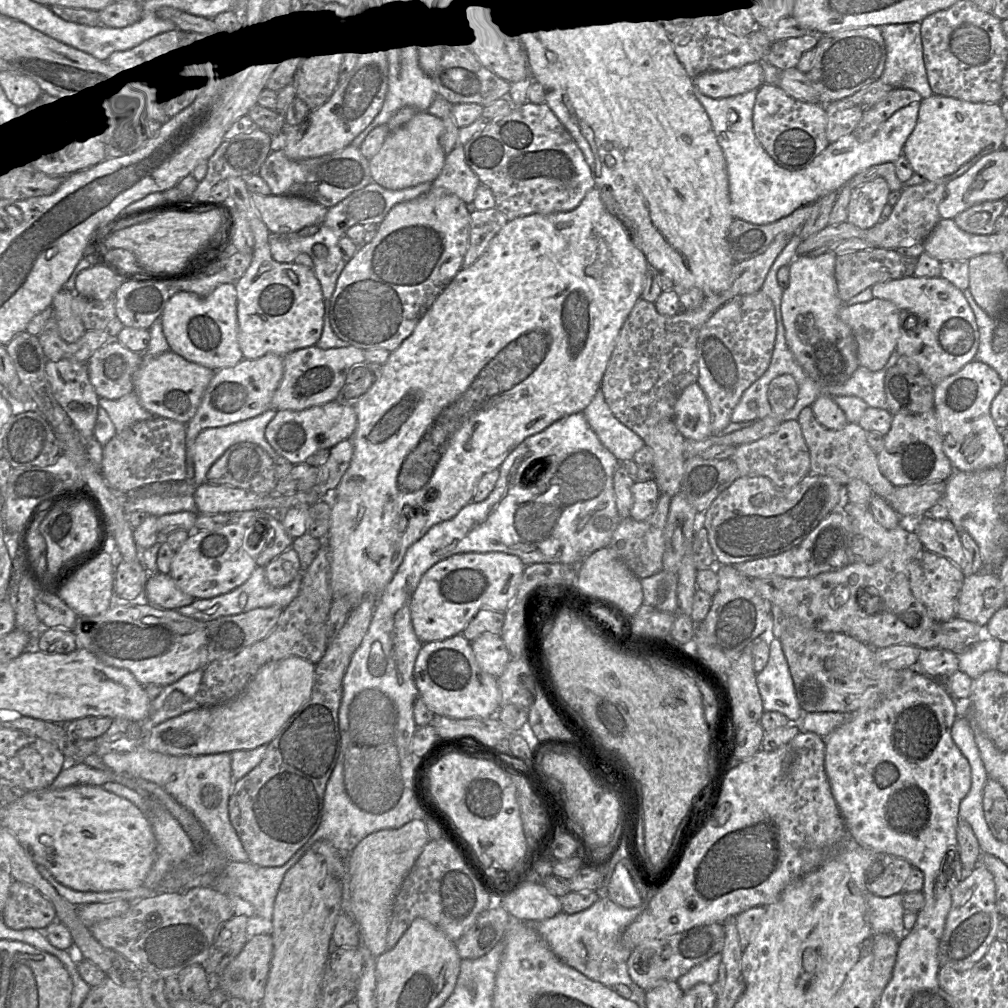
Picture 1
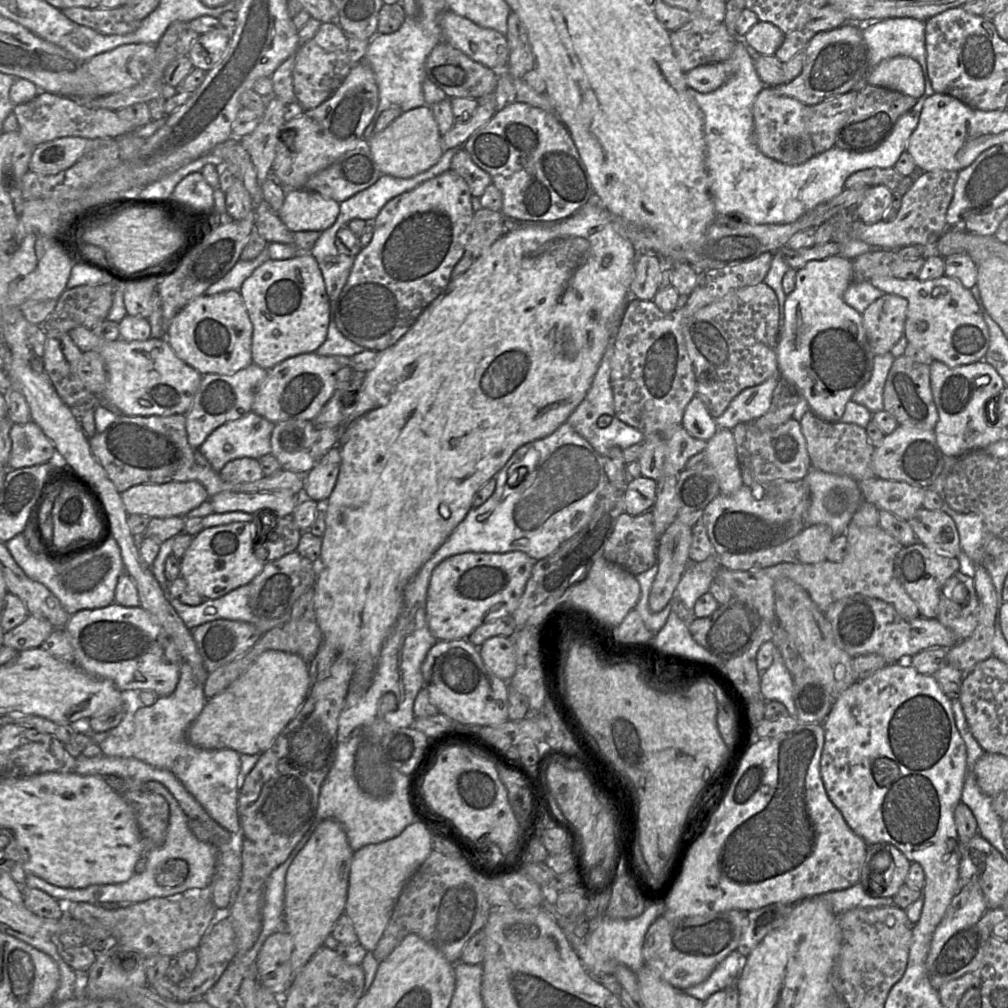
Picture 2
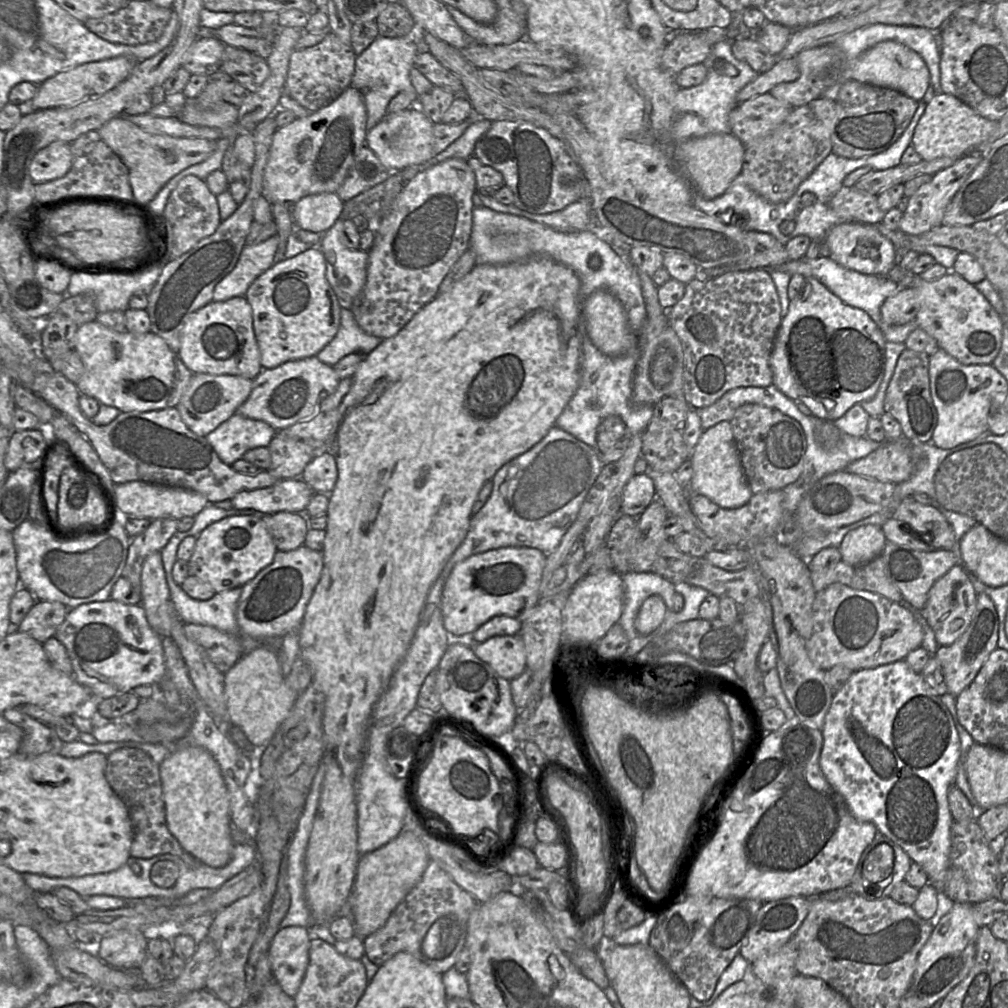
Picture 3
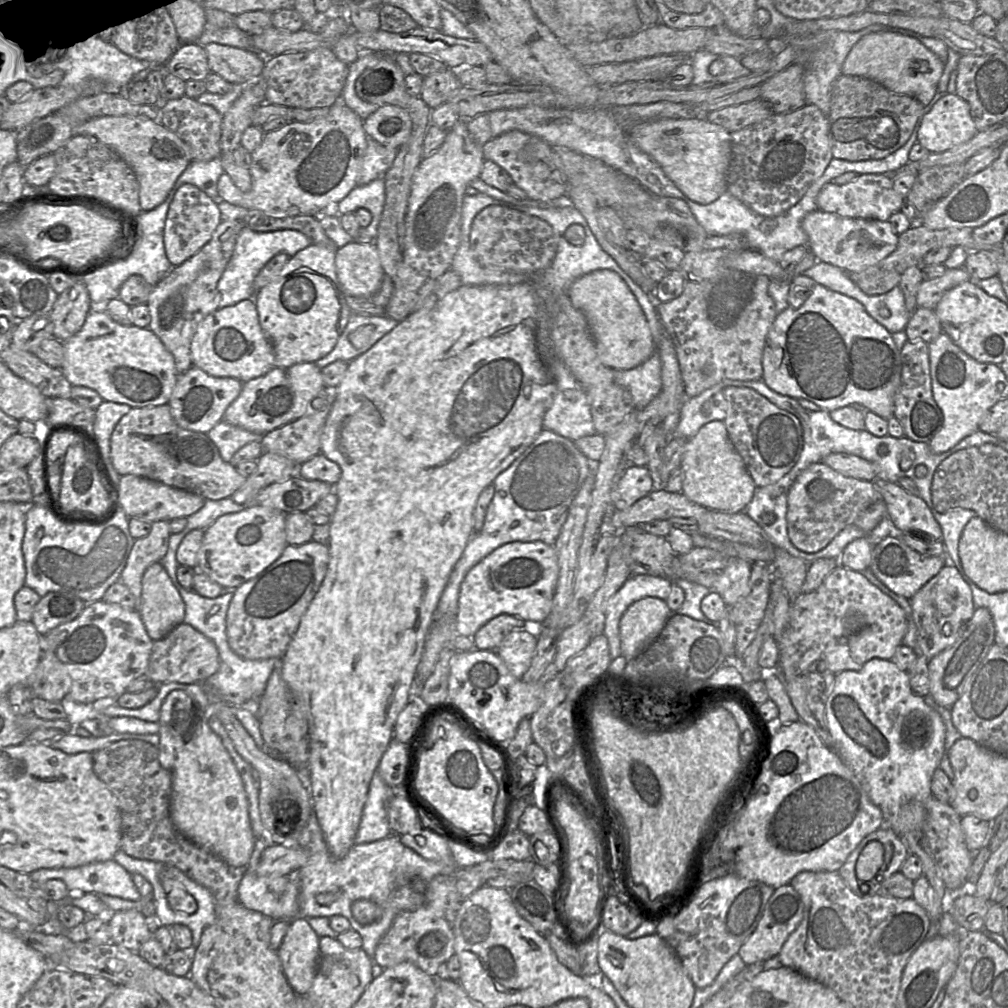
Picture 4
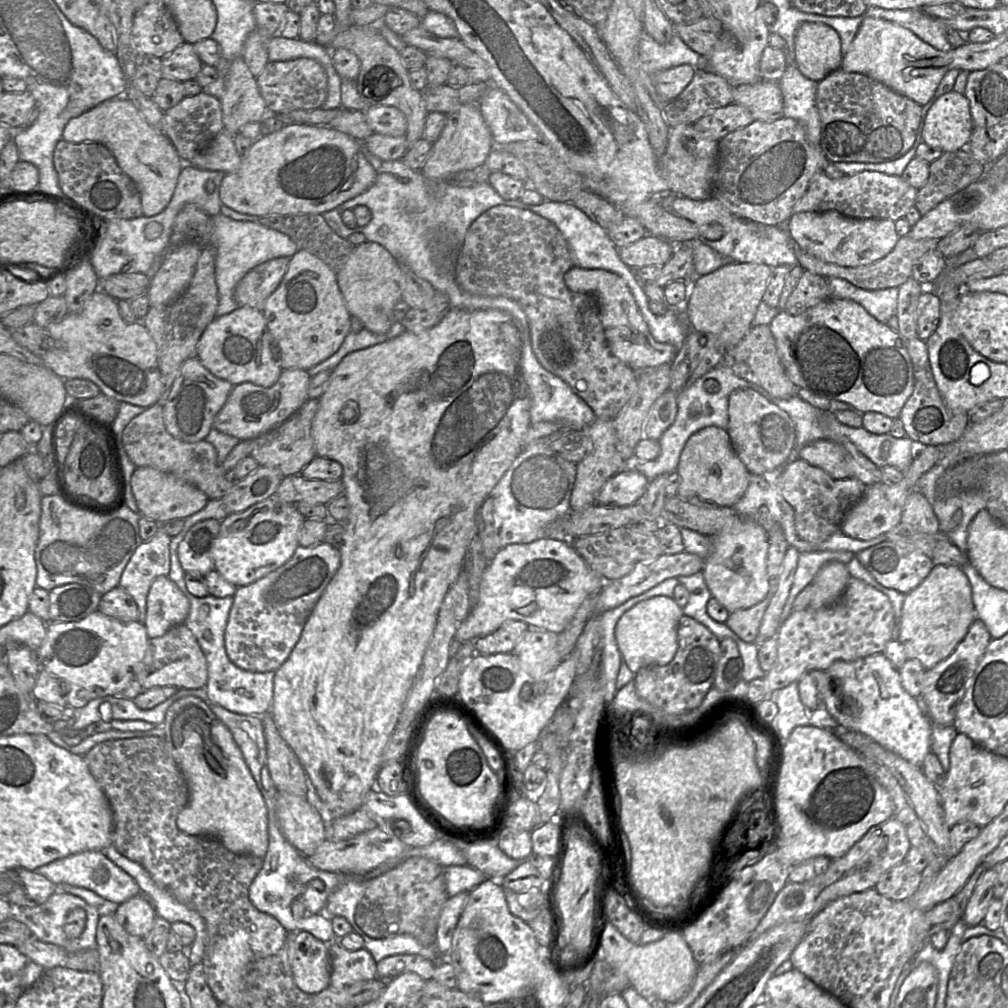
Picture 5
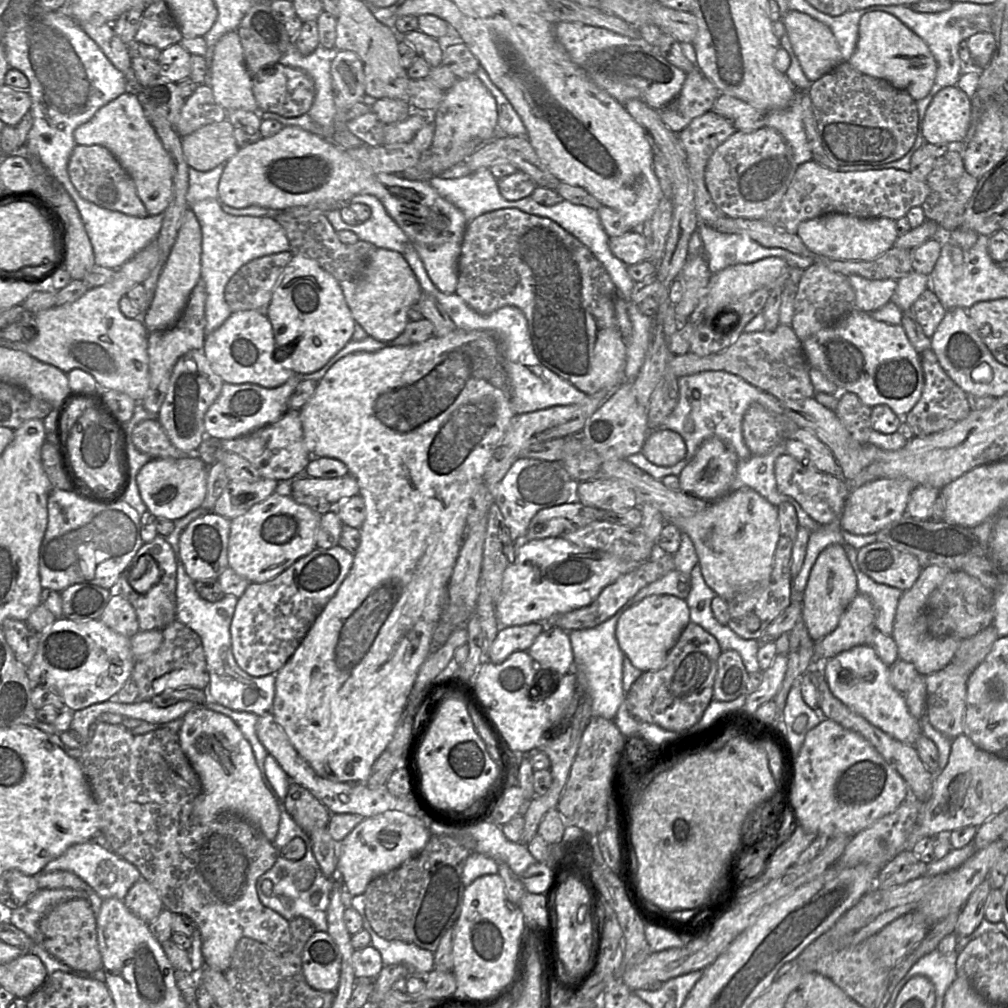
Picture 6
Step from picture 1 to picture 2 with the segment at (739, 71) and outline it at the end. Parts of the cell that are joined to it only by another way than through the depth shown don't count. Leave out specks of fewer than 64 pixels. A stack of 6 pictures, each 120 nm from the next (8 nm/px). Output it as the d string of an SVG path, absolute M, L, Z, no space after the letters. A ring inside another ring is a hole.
M723 61L690 70L686 73L686 82L689 88L706 94L722 86L730 75L731 66Z

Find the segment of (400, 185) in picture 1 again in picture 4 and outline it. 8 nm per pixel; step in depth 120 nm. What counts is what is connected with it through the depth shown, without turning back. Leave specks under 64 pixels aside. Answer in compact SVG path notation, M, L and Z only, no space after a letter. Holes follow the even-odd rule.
M387 104L364 119L363 127L369 139L398 149L411 135L412 120L403 108Z

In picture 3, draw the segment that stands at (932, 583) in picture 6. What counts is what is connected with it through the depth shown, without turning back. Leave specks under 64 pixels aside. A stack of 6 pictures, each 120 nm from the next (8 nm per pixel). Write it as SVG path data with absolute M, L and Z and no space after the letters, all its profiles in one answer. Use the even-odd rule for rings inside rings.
M953 566L933 584L921 612L939 646L951 645L965 632L976 609L977 595L964 566Z

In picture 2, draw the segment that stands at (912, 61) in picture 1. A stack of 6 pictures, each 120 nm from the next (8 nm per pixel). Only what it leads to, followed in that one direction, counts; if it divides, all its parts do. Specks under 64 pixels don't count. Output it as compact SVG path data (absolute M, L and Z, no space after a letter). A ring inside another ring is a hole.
M886 18L877 20L871 24L864 24L862 27L863 38L868 46L871 56L871 69L884 59L896 56L907 56L916 60L923 72L925 80L925 91L921 96L932 96L935 94L929 80L926 65L925 48L925 21L914 18Z

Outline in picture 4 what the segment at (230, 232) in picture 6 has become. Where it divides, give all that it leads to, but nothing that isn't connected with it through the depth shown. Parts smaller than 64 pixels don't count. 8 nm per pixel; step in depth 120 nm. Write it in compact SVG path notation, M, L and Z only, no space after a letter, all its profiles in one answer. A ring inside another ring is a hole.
M245 225L237 237L231 259L217 284L218 308L233 306L246 299L254 299L254 280L271 258L279 253L293 257L311 244L311 240L306 235L296 230L258 233Z

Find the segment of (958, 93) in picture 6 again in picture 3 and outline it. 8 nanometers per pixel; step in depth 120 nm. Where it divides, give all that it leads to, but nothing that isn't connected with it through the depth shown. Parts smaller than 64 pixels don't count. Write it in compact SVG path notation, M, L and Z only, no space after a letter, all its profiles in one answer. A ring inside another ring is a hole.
M937 93L927 103L925 111L915 127L911 146L925 161L941 157L961 158L981 148L990 139L996 127L997 121L981 117L955 96Z

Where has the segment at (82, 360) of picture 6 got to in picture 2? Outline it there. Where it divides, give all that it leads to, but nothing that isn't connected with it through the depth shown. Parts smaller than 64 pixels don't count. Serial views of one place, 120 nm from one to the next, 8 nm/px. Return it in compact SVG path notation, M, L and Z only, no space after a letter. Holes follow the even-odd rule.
M77 327L68 332L76 346L84 353L99 353L108 374L107 388L102 395L125 416L185 415L192 405L203 377L197 370L180 360L166 338L150 337L145 341L105 341L91 329Z

